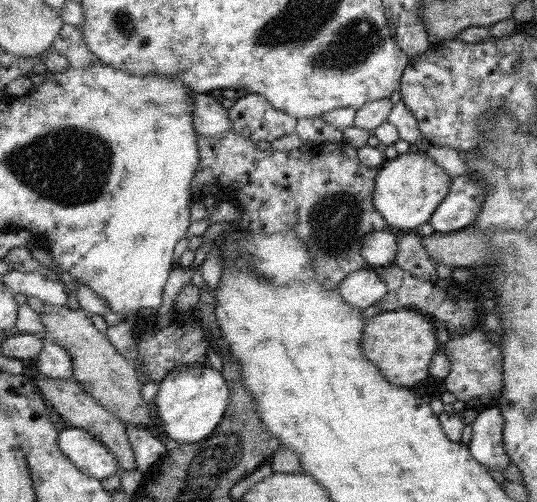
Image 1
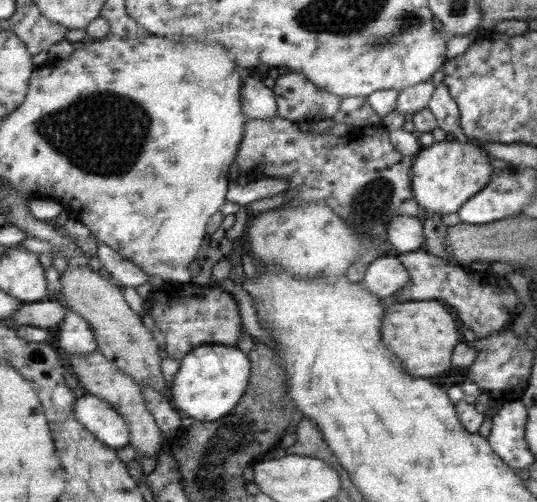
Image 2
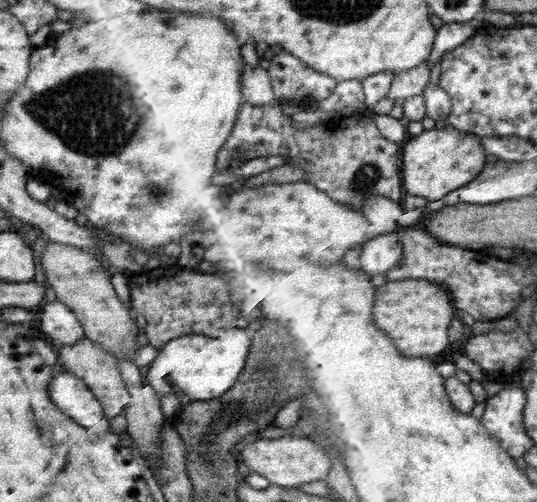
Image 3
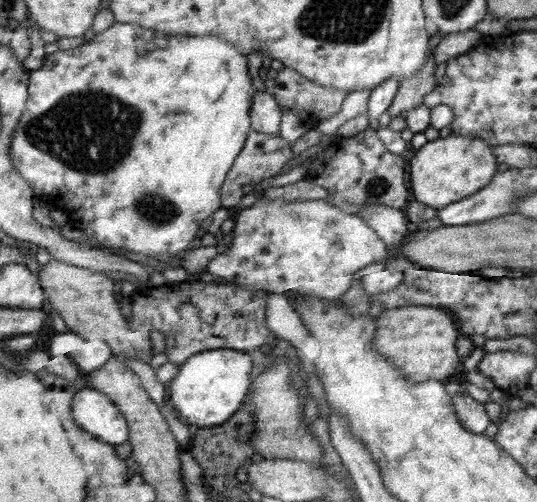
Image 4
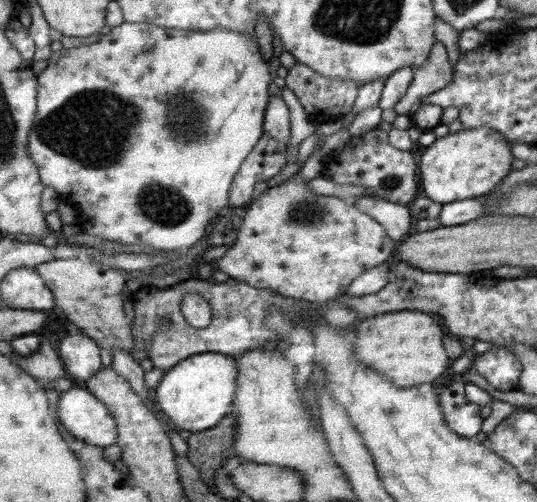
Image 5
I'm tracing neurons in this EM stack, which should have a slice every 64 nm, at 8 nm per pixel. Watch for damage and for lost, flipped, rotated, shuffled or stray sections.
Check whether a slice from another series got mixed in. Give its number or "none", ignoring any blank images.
none

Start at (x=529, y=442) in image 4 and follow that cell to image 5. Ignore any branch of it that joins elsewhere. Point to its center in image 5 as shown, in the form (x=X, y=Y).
(x=520, y=438)

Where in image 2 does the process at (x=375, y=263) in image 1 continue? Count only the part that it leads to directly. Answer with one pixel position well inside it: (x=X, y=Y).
(x=405, y=234)

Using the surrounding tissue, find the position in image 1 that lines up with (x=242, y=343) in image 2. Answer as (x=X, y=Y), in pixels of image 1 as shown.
(x=218, y=366)

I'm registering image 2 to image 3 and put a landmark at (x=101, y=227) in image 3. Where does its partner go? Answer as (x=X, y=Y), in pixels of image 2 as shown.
(x=112, y=245)

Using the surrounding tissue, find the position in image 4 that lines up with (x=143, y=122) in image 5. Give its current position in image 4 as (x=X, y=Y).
(x=135, y=124)

